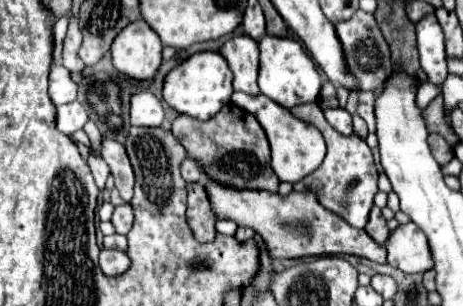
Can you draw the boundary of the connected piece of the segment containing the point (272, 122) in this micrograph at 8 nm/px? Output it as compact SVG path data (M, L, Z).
M234 93L232 95L232 103L242 107L242 109L246 109L246 111L250 111L250 113L254 113L258 123L266 131L270 147L272 147L272 167L274 167L274 171L276 171L280 181L296 183L296 181L300 181L302 177L310 175L314 169L320 167L320 163L326 157L326 143L324 143L322 133L314 125L294 117L288 109L284 109L278 103L274 103L266 95L250 97L246 93Z

